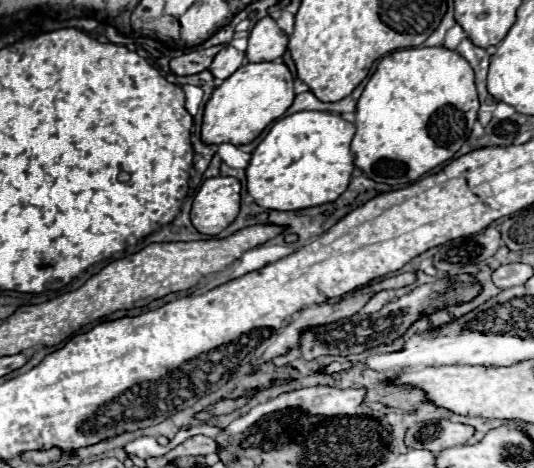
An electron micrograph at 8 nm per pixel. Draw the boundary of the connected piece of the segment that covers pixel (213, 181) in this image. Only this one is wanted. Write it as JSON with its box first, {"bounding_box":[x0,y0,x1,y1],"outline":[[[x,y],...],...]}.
{"bounding_box":[192,176,240,236],"outline":[[[216,176],[204,180],[192,204],[192,224],[198,232],[218,236],[240,212],[240,180]]]}

